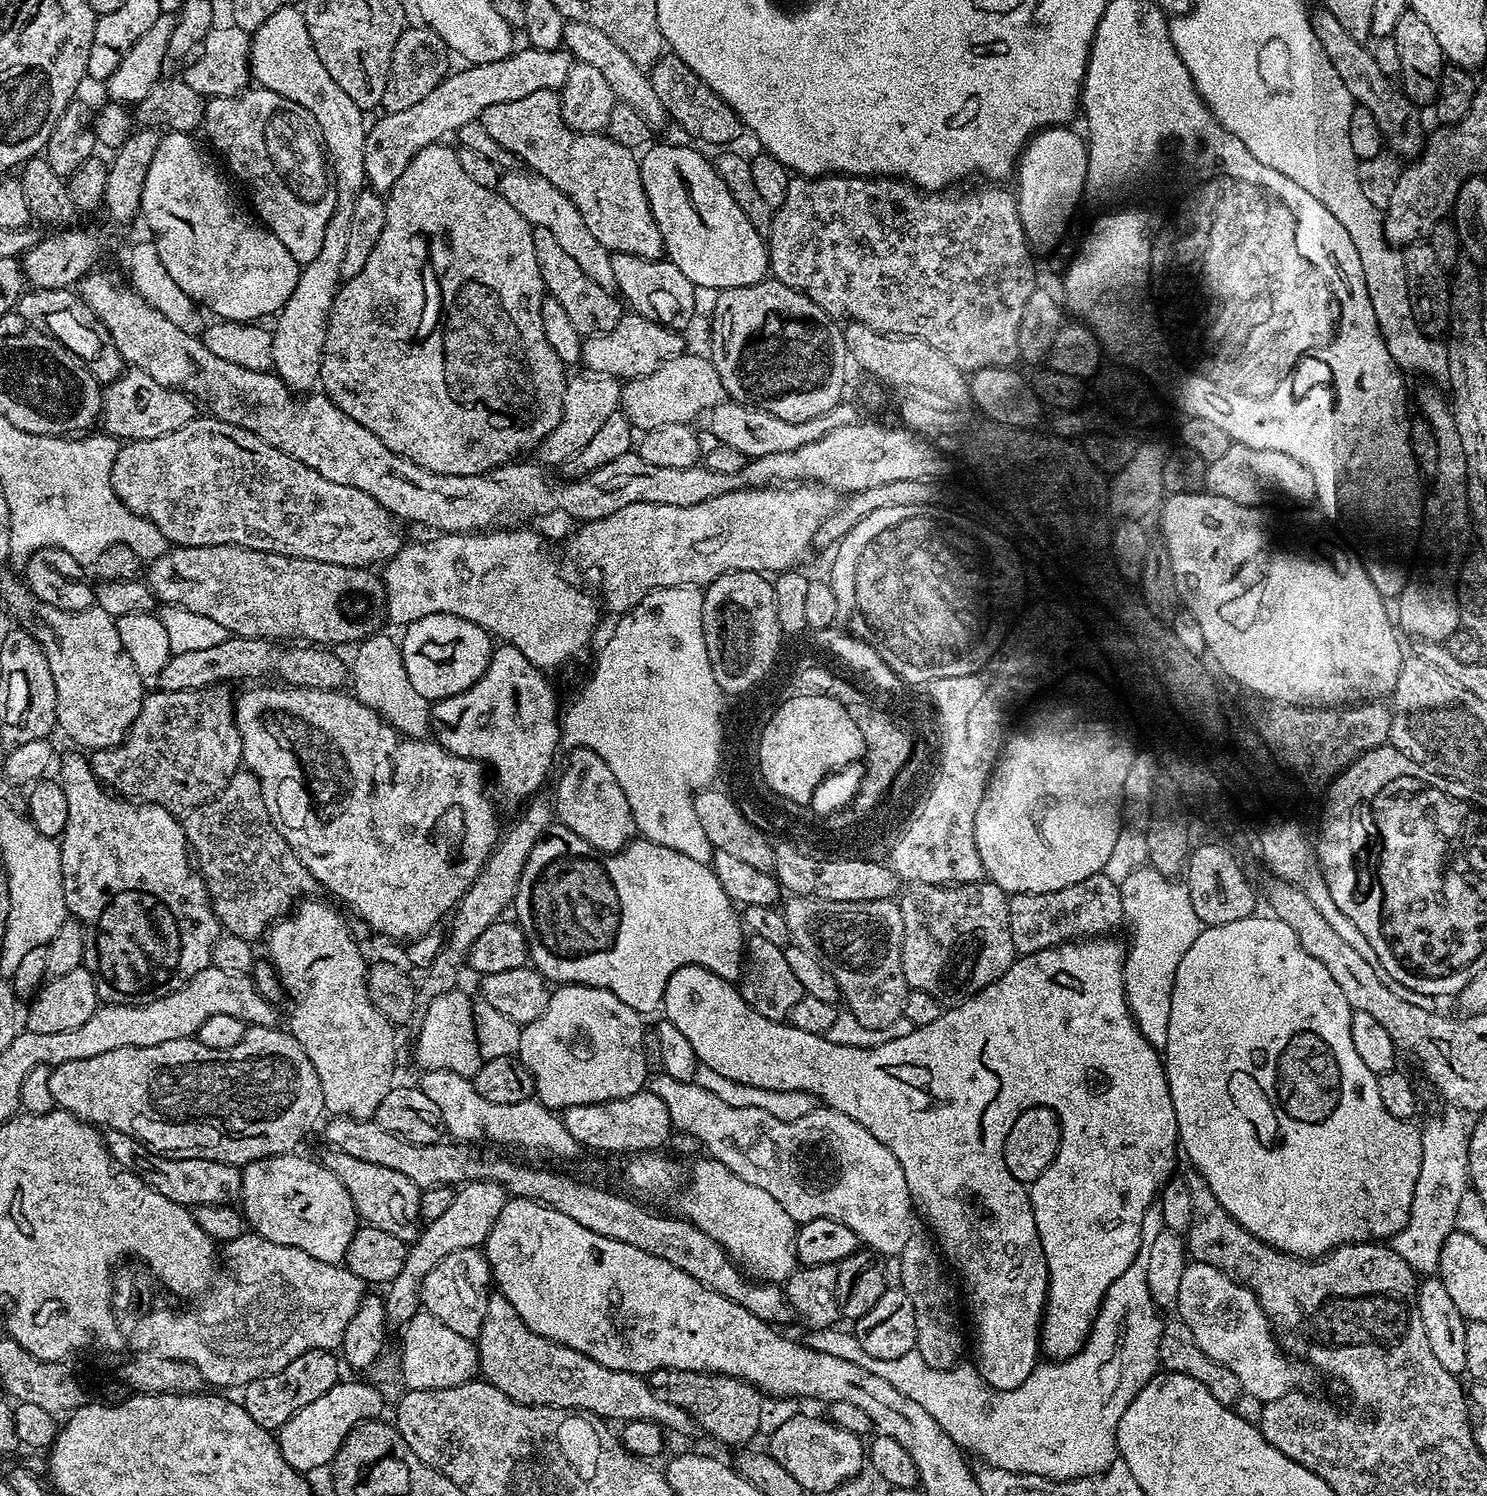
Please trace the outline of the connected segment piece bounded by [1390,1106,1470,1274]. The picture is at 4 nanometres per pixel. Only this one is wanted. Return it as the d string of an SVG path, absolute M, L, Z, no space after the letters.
M1444 1106L1444 1109L1440 1112L1440 1117L1437 1120L1430 1121L1425 1128L1422 1128L1420 1137L1422 1142L1422 1166L1420 1167L1420 1177L1414 1186L1412 1213L1403 1230L1398 1235L1391 1237L1390 1240L1390 1246L1394 1251L1411 1265L1418 1274L1439 1273L1444 1243L1450 1238L1452 1232L1457 1231L1456 1215L1458 1214L1460 1199L1470 1186L1468 1179L1470 1126L1466 1119L1468 1118L1463 1109L1455 1106Z

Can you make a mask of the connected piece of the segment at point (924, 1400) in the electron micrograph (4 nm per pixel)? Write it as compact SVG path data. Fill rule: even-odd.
M1132 1274L1124 1276L1118 1282L1114 1282L1114 1286L1110 1286L1110 1290L1100 1304L1100 1313L1096 1316L1096 1321L1092 1323L1092 1332L1088 1335L1088 1340L1085 1342L1083 1350L1078 1354L1074 1354L1068 1360L1037 1363L1036 1368L1030 1374L1030 1378L1026 1378L1026 1382L1022 1382L1022 1386L1018 1386L1014 1390L998 1390L994 1386L990 1386L980 1377L979 1370L971 1363L961 1362L954 1368L928 1366L922 1358L922 1354L915 1350L902 1354L904 1360L900 1358L894 1358L893 1360L870 1358L870 1354L866 1354L866 1350L864 1350L863 1352L856 1352L856 1364L858 1366L868 1364L866 1370L872 1368L870 1374L880 1372L878 1378L888 1376L886 1382L890 1382L890 1386L894 1386L894 1390L904 1388L902 1394L906 1394L906 1398L914 1398L914 1402L918 1402L918 1406L922 1406L922 1410L926 1410L926 1414L930 1414L930 1418L934 1418L934 1422L938 1422L938 1426L942 1426L942 1430L946 1430L946 1434L950 1434L950 1438L955 1444L959 1444L961 1449L967 1450L969 1453L971 1453L970 1451L977 1452L984 1459L981 1461L985 1465L1001 1468L1007 1472L1045 1476L1051 1480L1076 1480L1079 1476L1099 1476L1101 1472L1105 1472L1117 1459L1116 1431L1118 1430L1118 1422L1122 1422L1122 1414L1126 1414L1126 1406L1130 1406L1130 1402L1134 1402L1134 1398L1140 1393L1142 1386L1146 1386L1146 1382L1150 1382L1150 1378L1155 1376L1161 1367L1160 1329L1162 1320L1156 1317L1158 1309L1153 1304L1147 1287L1137 1277L1136 1281L1134 1276Z

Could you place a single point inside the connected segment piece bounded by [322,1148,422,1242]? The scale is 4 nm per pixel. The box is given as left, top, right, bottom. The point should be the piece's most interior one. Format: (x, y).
(386, 1200)

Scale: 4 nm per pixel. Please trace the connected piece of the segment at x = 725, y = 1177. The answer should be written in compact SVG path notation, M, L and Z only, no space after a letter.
M700 1158L692 1168L692 1185L680 1196L679 1215L692 1223L702 1234L710 1234L718 1246L728 1251L728 1257L735 1260L737 1265L753 1281L765 1284L783 1285L788 1277L796 1271L798 1261L796 1258L796 1230L797 1223L758 1186L746 1182L736 1172L730 1171L722 1162L711 1158Z

